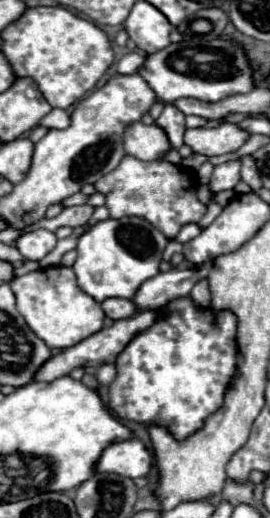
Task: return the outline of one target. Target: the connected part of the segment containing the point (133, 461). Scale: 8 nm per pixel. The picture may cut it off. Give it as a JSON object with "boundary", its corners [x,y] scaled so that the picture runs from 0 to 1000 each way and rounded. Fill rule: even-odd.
{"boundary":[[[507,846],[411,857],[359,892],[359,911],[419,911],[478,923],[544,919],[567,900],[567,880]]]}

